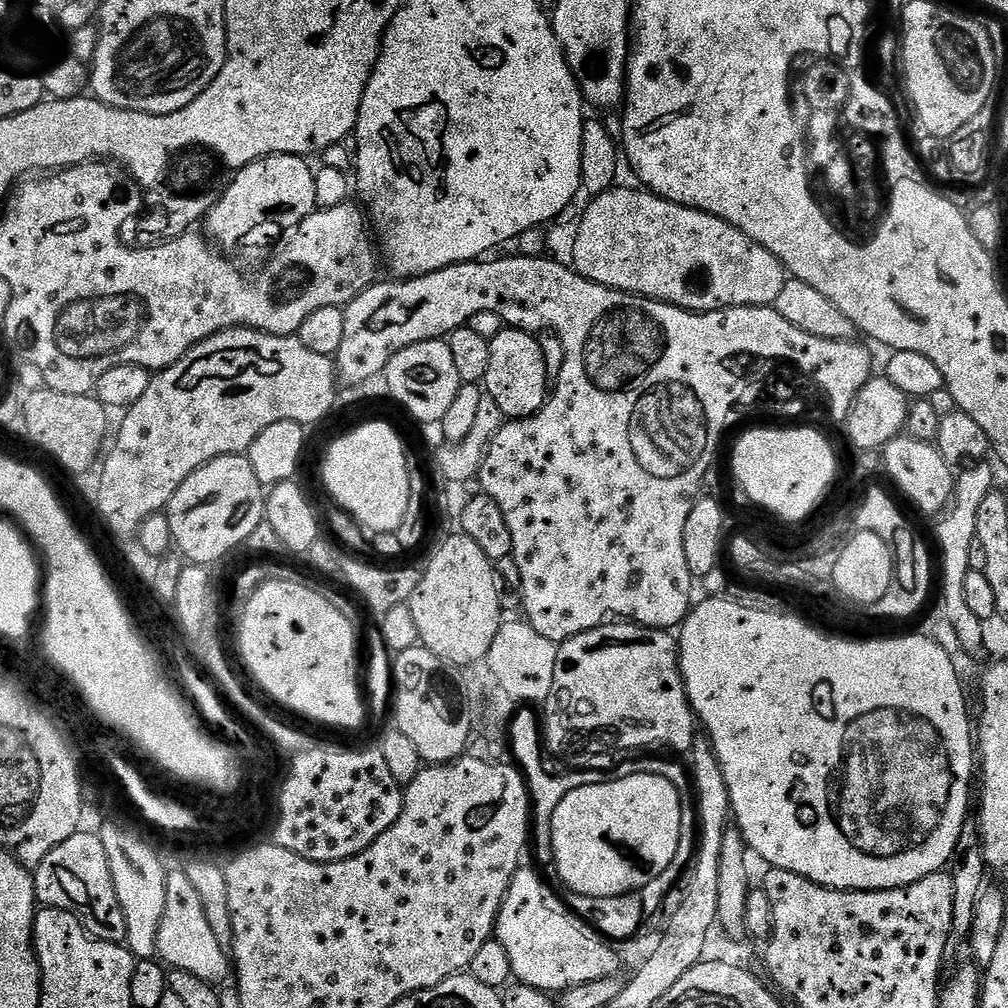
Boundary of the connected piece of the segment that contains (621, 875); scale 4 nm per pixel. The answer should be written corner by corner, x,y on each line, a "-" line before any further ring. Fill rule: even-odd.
630,774
630,778
605,778
597,784
578,786
574,790
570,790
570,794
566,794
566,798
562,798
562,802
558,802
558,810
554,810
552,819
554,869
556,868
557,874
560,875
561,882
569,888
569,893
578,896
614,898
624,896
628,892
639,893
646,886
650,886
650,882
654,882
654,878
658,878
658,874
662,874
662,870
666,870
666,866
670,866
674,862
674,858
678,854
681,834
682,802
678,802
678,790
674,790
674,786
666,778
658,778
658,774

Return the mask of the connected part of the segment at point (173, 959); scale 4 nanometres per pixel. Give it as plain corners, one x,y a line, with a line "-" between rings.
182,870
169,871
166,878
166,908
162,910
162,922
158,926
156,956
169,969
186,970
186,974
194,974
194,978
202,978
202,982
213,986
220,986
230,976
229,953
224,952
214,939
206,910
202,910
202,902

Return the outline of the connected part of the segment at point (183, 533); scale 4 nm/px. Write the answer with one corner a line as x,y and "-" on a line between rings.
247,455
223,456
206,462
170,498
166,509
173,545
193,565
213,566
243,545
266,520
266,488
258,482

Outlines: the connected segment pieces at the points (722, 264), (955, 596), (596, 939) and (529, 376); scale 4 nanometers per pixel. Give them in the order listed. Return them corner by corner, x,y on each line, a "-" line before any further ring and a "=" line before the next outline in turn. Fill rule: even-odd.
613,186
608,192
591,201
592,205
580,220
576,241
572,244
571,267
590,282
628,292
632,296
645,296
647,300
660,300
685,308
688,312
717,312
723,308
775,305
786,279
784,266
758,242
748,239
742,230
730,226
722,218
663,200
653,192
636,188
=
987,463
971,465
961,475
957,475
953,483
952,502
941,513
936,530
940,552
942,554
942,618
949,622
956,631
960,649
963,653
975,658
981,657
985,651
983,646
982,620
967,608
963,597
963,579
971,571
969,566
970,546
973,544
977,530
978,509
986,496
993,491
994,474
=
521,866
510,882
510,890
496,919
494,939
502,946
502,950
506,950
506,954
510,954
513,977
519,983
529,984
549,994
562,994
568,988
582,986
582,982
594,982
598,978
614,976
621,971
620,960
612,949
615,947
591,924
573,915
565,901
563,904
550,889
544,888
539,874
528,866
=
506,326
489,344
490,363
483,383
485,393
498,403
505,419
528,419
543,408
550,384
539,339
531,332

